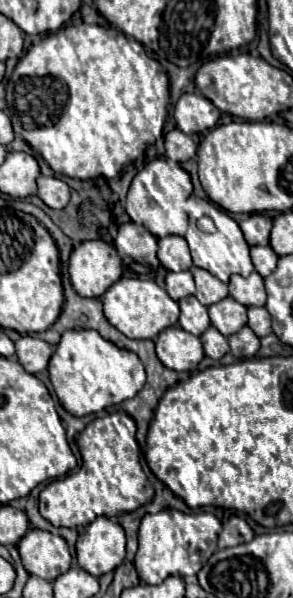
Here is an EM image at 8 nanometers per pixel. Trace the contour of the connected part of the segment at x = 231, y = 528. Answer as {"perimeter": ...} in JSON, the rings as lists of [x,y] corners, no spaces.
{"perimeter":[[[231,516],[227,522],[224,522],[223,533],[219,535],[219,549],[227,549],[239,543],[249,542],[254,536],[254,531],[245,520]]]}

